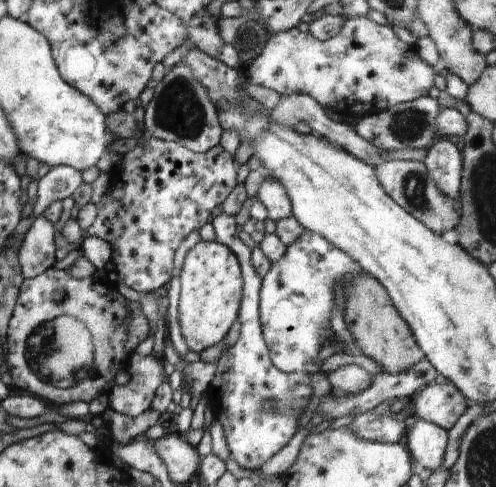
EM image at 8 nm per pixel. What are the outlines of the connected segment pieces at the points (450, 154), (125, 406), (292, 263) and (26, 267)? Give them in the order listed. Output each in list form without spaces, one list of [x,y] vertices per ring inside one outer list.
[[[436,138],[427,149],[423,163],[438,190],[460,204],[460,184],[464,161],[462,153],[450,140]]]
[[[132,354],[128,384],[115,384],[108,392],[109,408],[132,418],[142,414],[152,404],[160,384],[168,381],[164,367],[152,355]]]
[[[303,229],[287,246],[284,256],[271,263],[260,288],[260,324],[272,364],[285,373],[314,374],[320,370],[318,358],[326,336],[333,335],[330,314],[334,308],[334,284],[343,283],[363,272],[358,262],[332,246],[320,234]]]
[[[42,213],[36,217],[19,248],[19,261],[25,279],[34,278],[48,270],[55,257],[55,226]]]

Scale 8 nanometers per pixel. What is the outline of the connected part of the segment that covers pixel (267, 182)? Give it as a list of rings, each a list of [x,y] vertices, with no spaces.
[[[265,178],[262,181],[256,199],[264,204],[268,218],[274,222],[286,220],[292,215],[292,206],[290,206],[288,194],[286,194],[284,186],[280,182],[276,182],[274,178]]]

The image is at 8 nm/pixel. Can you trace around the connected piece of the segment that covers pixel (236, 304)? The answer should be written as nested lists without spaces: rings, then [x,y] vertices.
[[[199,240],[188,252],[180,270],[178,318],[188,348],[200,353],[208,346],[222,342],[238,318],[243,296],[243,276],[238,258],[223,244]]]

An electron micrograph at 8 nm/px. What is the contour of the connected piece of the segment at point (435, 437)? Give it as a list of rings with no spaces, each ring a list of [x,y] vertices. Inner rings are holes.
[[[412,418],[408,422],[404,443],[420,469],[433,471],[442,466],[448,446],[448,431],[424,419]]]

